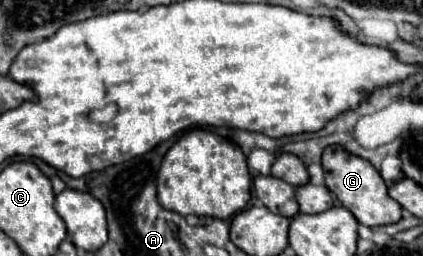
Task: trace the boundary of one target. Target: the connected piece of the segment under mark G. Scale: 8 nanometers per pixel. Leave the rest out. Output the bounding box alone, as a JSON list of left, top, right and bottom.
[322,144,402,228]

